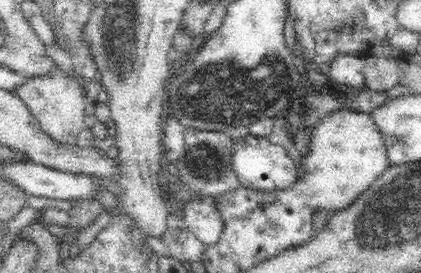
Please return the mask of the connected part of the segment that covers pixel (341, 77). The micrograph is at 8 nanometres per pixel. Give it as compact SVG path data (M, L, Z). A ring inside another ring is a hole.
M353 52L336 53L330 63L328 71L334 88L342 89L345 87L358 88L364 83L364 69L366 61L363 55L359 56Z

